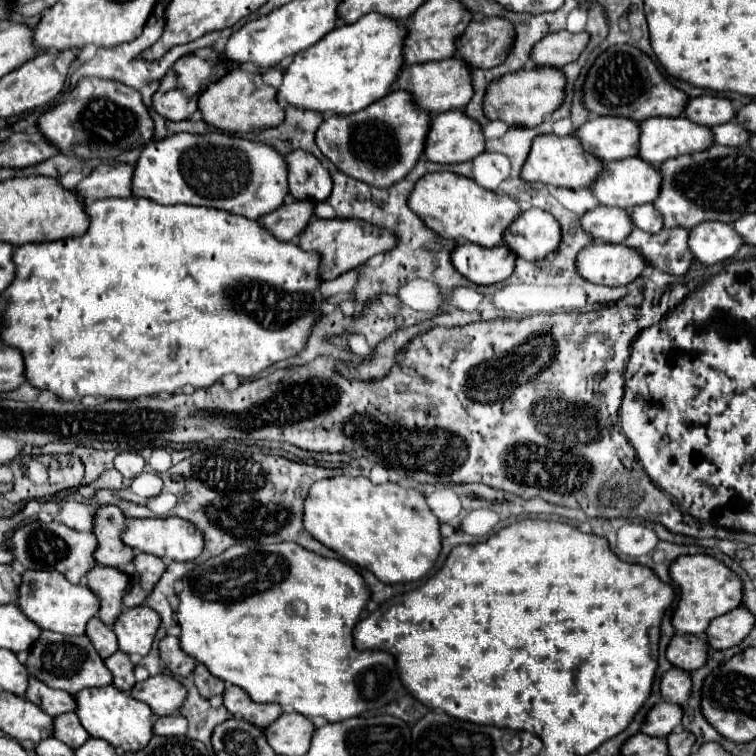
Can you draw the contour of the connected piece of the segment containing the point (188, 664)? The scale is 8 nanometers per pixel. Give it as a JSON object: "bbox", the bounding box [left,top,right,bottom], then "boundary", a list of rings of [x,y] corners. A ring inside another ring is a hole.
{"bbox":[160,636,196,676],"boundary":[[[166,636],[160,640],[160,660],[174,676],[188,676],[196,666],[196,662],[190,656],[184,656],[178,638],[174,636]]]}

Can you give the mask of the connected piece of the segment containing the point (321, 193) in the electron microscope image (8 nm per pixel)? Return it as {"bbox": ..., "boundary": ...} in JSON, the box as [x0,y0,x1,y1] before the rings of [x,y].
{"bbox":[286,150,332,202],"boundary":[[[294,150],[286,156],[288,162],[288,182],[290,194],[298,200],[324,202],[332,192],[330,172],[320,164],[320,160],[306,152]]]}

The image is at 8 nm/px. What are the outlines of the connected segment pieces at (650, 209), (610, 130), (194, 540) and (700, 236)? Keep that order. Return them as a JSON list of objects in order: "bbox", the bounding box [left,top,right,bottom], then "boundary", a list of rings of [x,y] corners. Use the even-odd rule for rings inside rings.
[{"bbox":[632,204,662,234],"boundary":[[[642,204],[632,210],[632,220],[634,226],[648,232],[648,234],[658,234],[662,230],[662,214],[652,206],[652,204]]]},{"bbox":[576,116,640,162],"boundary":[[[594,116],[578,128],[576,136],[588,152],[604,162],[638,156],[640,124],[630,118]]]},{"bbox":[122,516,202,562],"boundary":[[[178,516],[132,520],[132,522],[126,524],[126,528],[122,532],[122,542],[126,546],[130,546],[132,550],[140,550],[140,552],[146,552],[146,554],[154,554],[162,560],[176,560],[176,562],[194,560],[202,552],[200,530],[194,524],[190,524],[188,520],[182,520]]]},{"bbox":[690,222,742,266],"boundary":[[[706,222],[690,230],[690,250],[704,266],[732,258],[742,244],[742,236],[726,222]]]}]

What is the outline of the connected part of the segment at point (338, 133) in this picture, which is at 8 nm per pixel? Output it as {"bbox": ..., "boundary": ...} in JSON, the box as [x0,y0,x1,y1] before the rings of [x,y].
{"bbox":[316,90,430,188],"boundary":[[[394,90],[350,116],[328,116],[316,132],[316,144],[322,154],[348,176],[374,188],[390,188],[414,170],[414,164],[424,154],[428,130],[430,112],[418,112],[406,92]]]}

